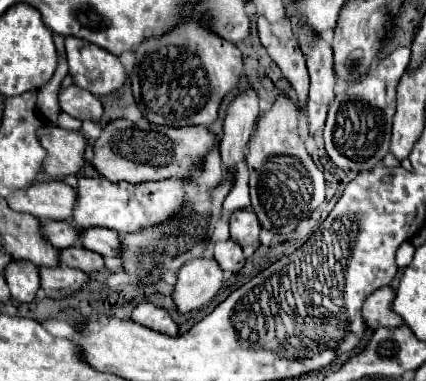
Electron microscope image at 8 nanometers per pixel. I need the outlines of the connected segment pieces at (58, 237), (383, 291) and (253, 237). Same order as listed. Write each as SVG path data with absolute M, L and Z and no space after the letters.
M65 221L41 223L41 235L45 235L45 239L49 239L49 243L53 243L53 247L57 249L73 247L79 239L79 233Z
M381 287L373 291L363 303L363 319L367 329L377 327L399 327L403 319L393 313L391 301L395 299L395 291L391 287Z
M239 209L231 215L231 239L239 243L241 247L257 245L257 237L261 231L261 225L257 221L257 215L247 209Z

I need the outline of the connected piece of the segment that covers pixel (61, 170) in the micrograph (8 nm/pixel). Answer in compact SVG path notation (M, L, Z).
M43 125L37 131L37 139L47 151L41 169L51 177L63 179L65 175L75 175L85 165L89 145L81 133L57 125Z

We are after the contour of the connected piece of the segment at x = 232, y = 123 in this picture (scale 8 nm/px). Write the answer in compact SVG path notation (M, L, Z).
M255 89L239 93L227 107L223 121L223 137L221 137L221 157L223 165L237 167L237 163L245 161L243 147L249 143L253 125L259 119L259 97Z

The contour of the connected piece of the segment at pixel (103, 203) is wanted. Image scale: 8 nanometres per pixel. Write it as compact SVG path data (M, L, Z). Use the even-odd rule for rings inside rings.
M79 177L77 181L77 207L73 221L77 227L107 227L117 233L133 233L141 227L163 223L179 213L183 207L183 181L149 181L149 183L111 183L105 177Z

